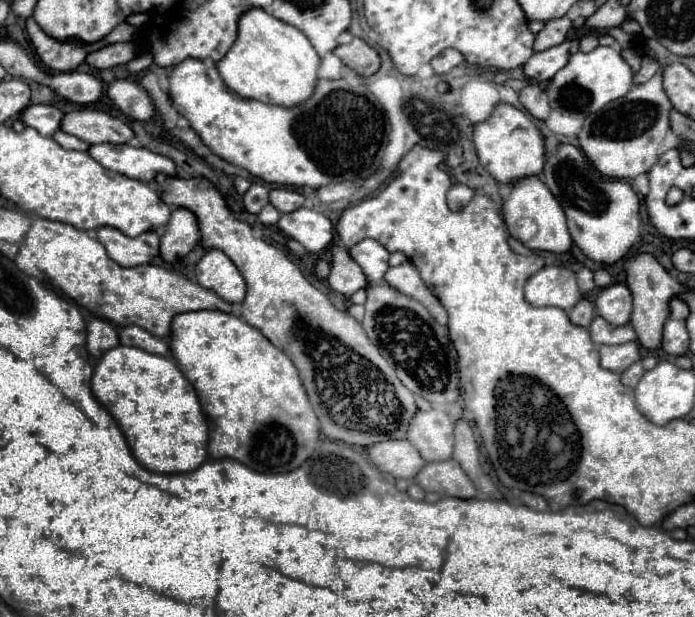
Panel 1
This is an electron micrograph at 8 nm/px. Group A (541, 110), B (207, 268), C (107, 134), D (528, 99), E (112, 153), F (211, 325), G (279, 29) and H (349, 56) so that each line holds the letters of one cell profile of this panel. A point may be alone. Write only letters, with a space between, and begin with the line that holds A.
A D
B
C
E
F
G
H

